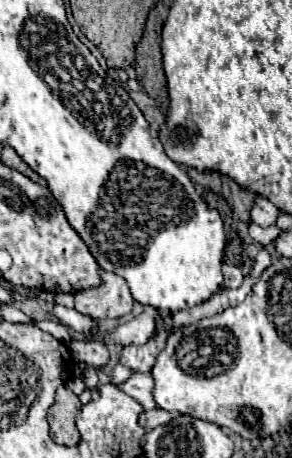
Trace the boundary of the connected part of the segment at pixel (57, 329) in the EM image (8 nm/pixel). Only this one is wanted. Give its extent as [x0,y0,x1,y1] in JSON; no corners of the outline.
[29,320,71,346]

